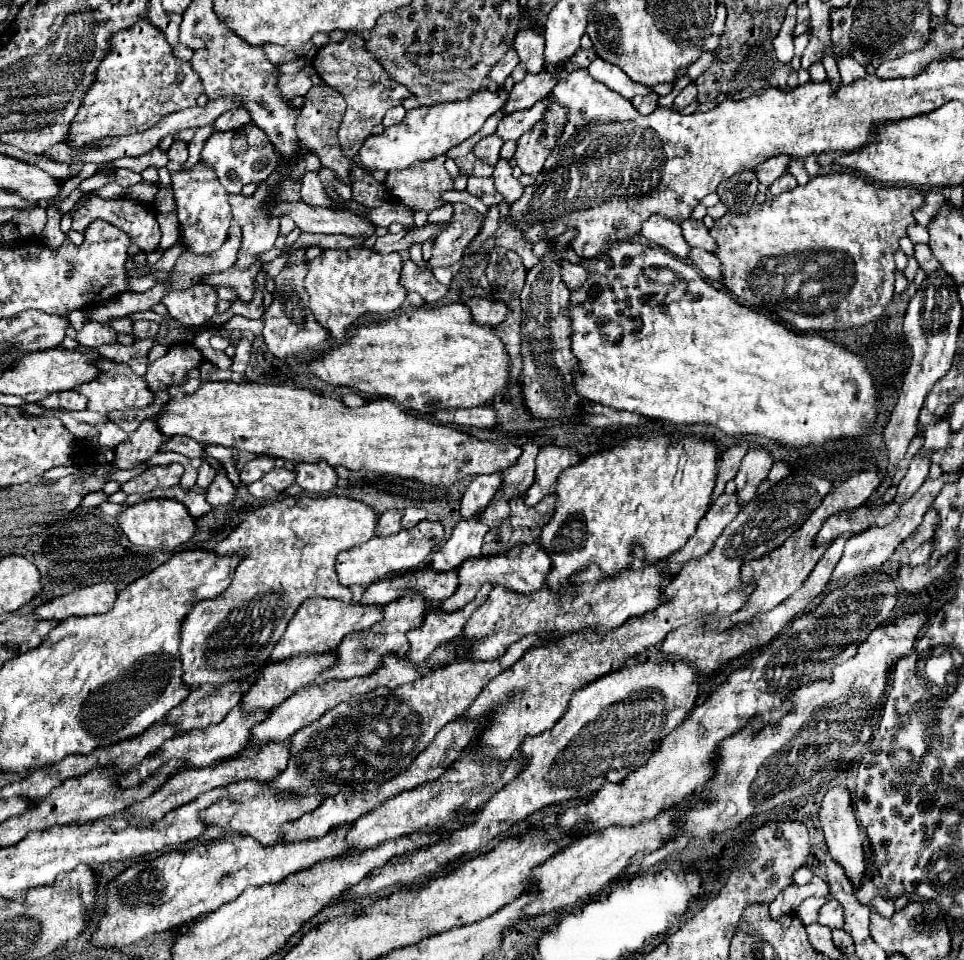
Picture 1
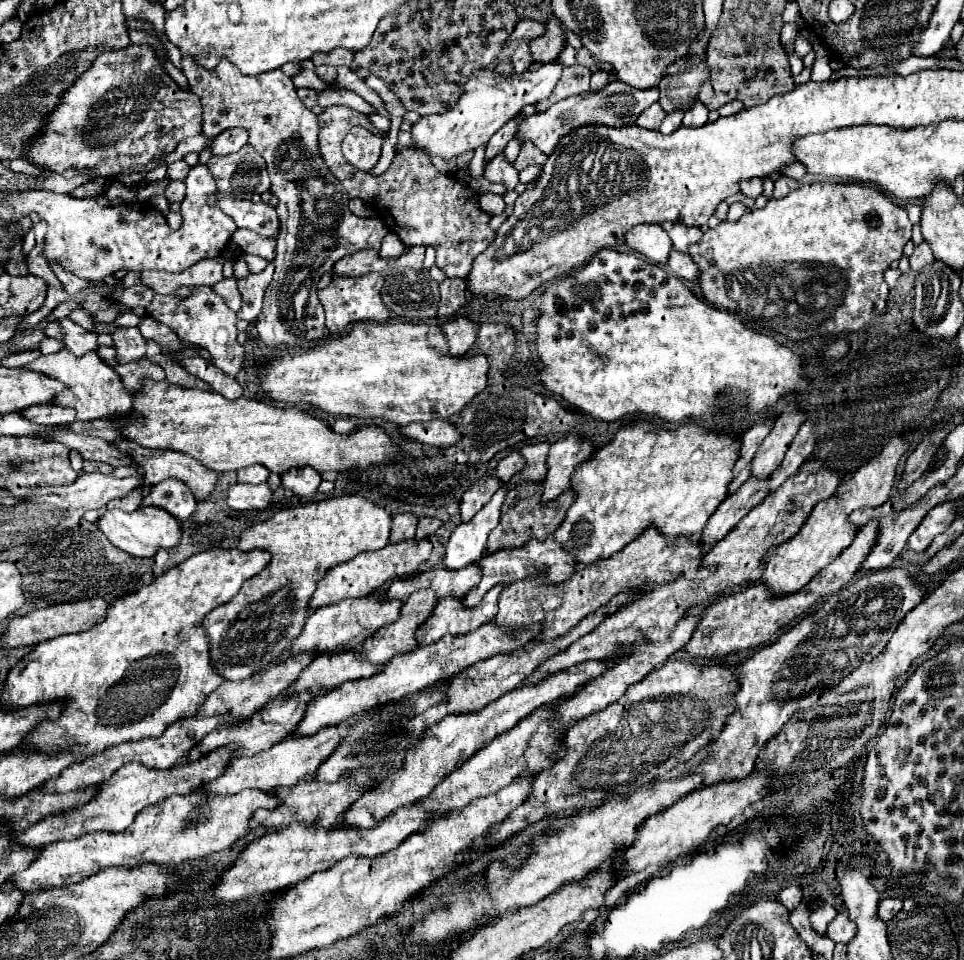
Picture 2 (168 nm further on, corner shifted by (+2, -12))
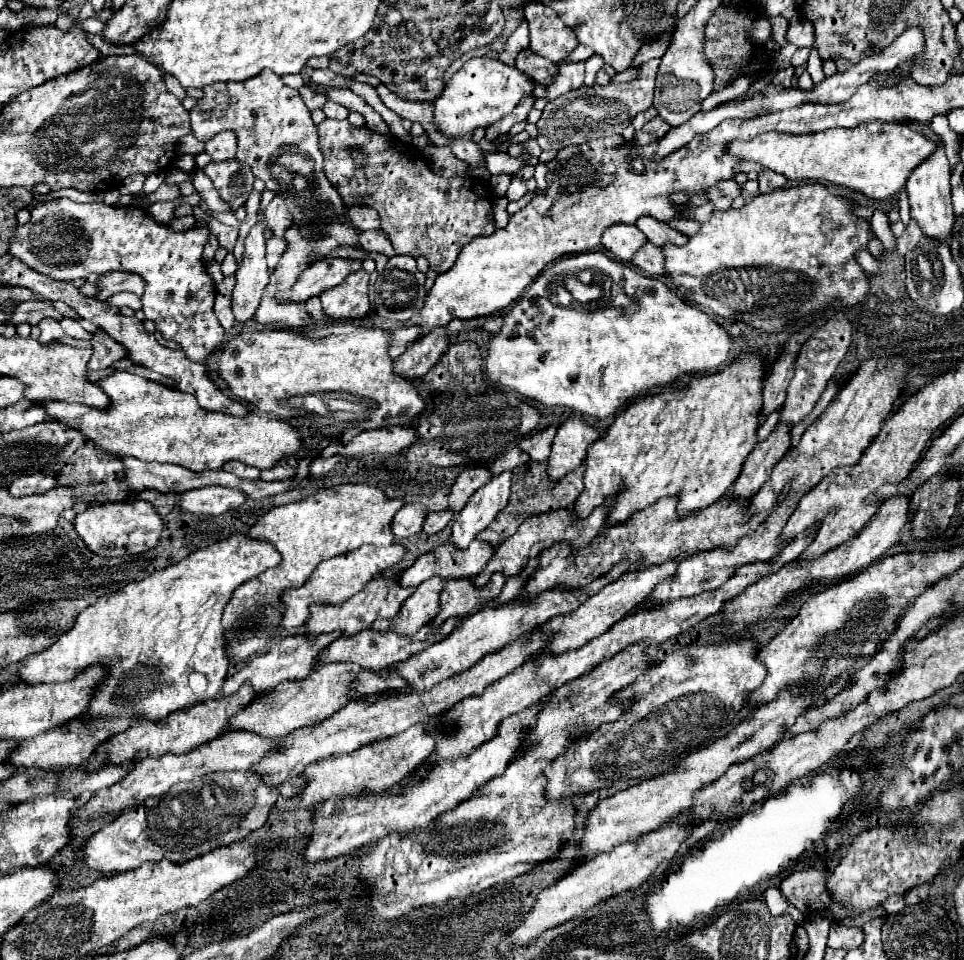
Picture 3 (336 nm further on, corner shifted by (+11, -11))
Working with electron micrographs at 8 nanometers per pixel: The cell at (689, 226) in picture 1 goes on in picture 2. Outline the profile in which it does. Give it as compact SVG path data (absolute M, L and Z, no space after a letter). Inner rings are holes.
M672 222L660 224L660 226L668 232L674 250L686 252L690 244L696 244L696 242L702 240L702 230L700 228L692 228L692 226L684 226L684 224L672 224Z

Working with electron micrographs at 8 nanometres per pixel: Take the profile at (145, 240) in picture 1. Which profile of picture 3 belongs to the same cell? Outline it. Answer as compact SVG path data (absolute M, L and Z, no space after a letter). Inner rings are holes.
M49 199L49 201L45 201L45 203L39 203L39 205L33 209L33 223L28 222L23 226L18 226L17 233L15 234L13 241L11 241L11 243L13 242L13 251L10 251L9 247L9 255L21 259L21 261L23 261L25 265L29 265L31 269L35 269L35 271L39 271L39 273L43 273L43 275L47 275L47 277L51 277L51 279L59 279L59 281L75 281L75 279L87 277L89 273L103 275L103 273L107 273L107 271L135 271L135 273L139 273L139 275L147 281L145 295L141 297L141 301L143 301L143 309L141 309L141 311L143 311L145 319L153 321L153 323L157 325L157 331L161 331L165 339L171 339L171 341L179 343L191 361L207 363L207 361L215 355L215 351L223 345L223 339L225 339L225 331L223 331L223 327L221 327L221 323L219 323L219 319L215 317L215 311L213 311L215 285L213 285L213 279L209 277L209 273L205 271L205 267L203 267L203 263L201 263L201 253L203 253L203 247L205 247L209 235L211 235L211 231L209 231L207 225L201 225L201 227L197 225L197 227L193 227L193 229L189 229L189 231L173 231L173 229L165 229L165 225L157 223L157 221L149 215L147 209L137 207L137 205L109 207L109 205L105 205L105 203L89 203L89 205L81 205L81 203L73 203L71 199Z

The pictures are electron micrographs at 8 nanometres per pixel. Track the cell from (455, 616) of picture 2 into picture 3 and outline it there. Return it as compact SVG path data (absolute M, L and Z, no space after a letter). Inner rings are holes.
M455 581L455 583L445 583L443 591L441 591L441 613L429 623L431 627L441 627L443 625L443 617L447 619L465 617L475 609L475 601L477 601L479 589L471 587L471 581Z

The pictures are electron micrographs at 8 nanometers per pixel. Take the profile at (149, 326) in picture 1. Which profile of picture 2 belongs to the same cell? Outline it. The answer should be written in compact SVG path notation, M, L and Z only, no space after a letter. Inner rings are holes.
M118 328L112 334L116 346L118 364L128 364L140 360L146 354L146 340L142 338L138 328Z

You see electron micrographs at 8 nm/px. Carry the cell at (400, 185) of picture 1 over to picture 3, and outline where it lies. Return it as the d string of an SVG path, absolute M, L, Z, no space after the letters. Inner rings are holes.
M325 119L319 125L319 147L324 157L324 171L326 177L335 185L347 207L351 205L367 205L373 207L379 213L381 229L387 233L395 253L401 255L425 255L429 259L429 267L437 273L445 273L457 259L459 251L471 243L477 235L491 235L495 231L493 221L493 209L491 209L491 193L487 185L479 183L475 177L443 177L429 169L427 161L407 143L397 141L389 133L381 133L367 127L353 127L349 121L337 121L337 119ZM359 145L367 151L369 161L359 167L359 171L353 171L353 163L347 161L349 147Z

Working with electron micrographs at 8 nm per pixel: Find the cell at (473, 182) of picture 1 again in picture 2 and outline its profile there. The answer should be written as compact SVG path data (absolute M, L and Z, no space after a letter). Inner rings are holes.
M488 192L488 194L482 194L482 196L480 196L480 206L482 206L484 212L496 216L496 214L502 214L502 212L504 212L504 206L506 206L506 204L504 204L502 196Z

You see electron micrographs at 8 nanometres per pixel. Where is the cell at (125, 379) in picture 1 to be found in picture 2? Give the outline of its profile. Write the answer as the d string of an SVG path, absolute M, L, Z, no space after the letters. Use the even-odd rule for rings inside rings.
M64 348L56 354L36 358L24 368L32 372L44 372L46 376L52 376L54 380L60 380L66 386L66 392L60 392L60 396L56 396L56 400L52 402L64 408L74 408L78 420L94 420L94 418L104 418L108 414L120 414L120 412L132 410L132 394L124 388L114 368L108 366L98 356L98 352L86 352L84 356L74 356L72 352Z

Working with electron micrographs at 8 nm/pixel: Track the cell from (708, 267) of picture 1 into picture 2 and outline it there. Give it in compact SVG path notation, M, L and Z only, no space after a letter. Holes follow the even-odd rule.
M674 250L672 254L668 254L666 266L668 266L678 278L684 278L684 280L698 280L698 266L696 266L696 262L690 260L690 256L684 254L684 252Z

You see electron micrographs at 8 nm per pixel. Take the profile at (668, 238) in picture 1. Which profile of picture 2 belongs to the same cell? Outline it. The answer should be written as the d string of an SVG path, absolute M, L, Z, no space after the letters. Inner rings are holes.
M638 224L626 232L626 244L652 264L664 264L672 250L670 236L656 224Z

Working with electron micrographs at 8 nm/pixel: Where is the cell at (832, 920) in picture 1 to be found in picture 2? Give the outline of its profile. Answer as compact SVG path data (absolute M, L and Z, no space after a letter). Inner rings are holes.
M840 912L836 916L836 920L828 926L828 934L830 940L834 942L842 942L848 944L852 940L852 936L856 936L856 924L852 924L852 920L848 920L846 912Z

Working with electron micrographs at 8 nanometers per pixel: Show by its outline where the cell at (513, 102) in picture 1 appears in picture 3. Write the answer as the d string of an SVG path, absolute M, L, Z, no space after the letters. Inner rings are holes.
M583 61L561 64L559 73L547 83L546 99L548 101L557 99L572 90L577 90L584 85L585 66Z

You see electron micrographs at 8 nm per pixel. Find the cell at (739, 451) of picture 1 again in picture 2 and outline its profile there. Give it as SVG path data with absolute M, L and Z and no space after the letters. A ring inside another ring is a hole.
M764 420L764 422L756 422L742 438L742 448L740 448L740 460L736 462L736 468L734 468L734 474L738 474L744 466L750 464L750 460L754 458L758 446L762 444L762 440L768 436L768 432L772 430L772 424L774 420Z

